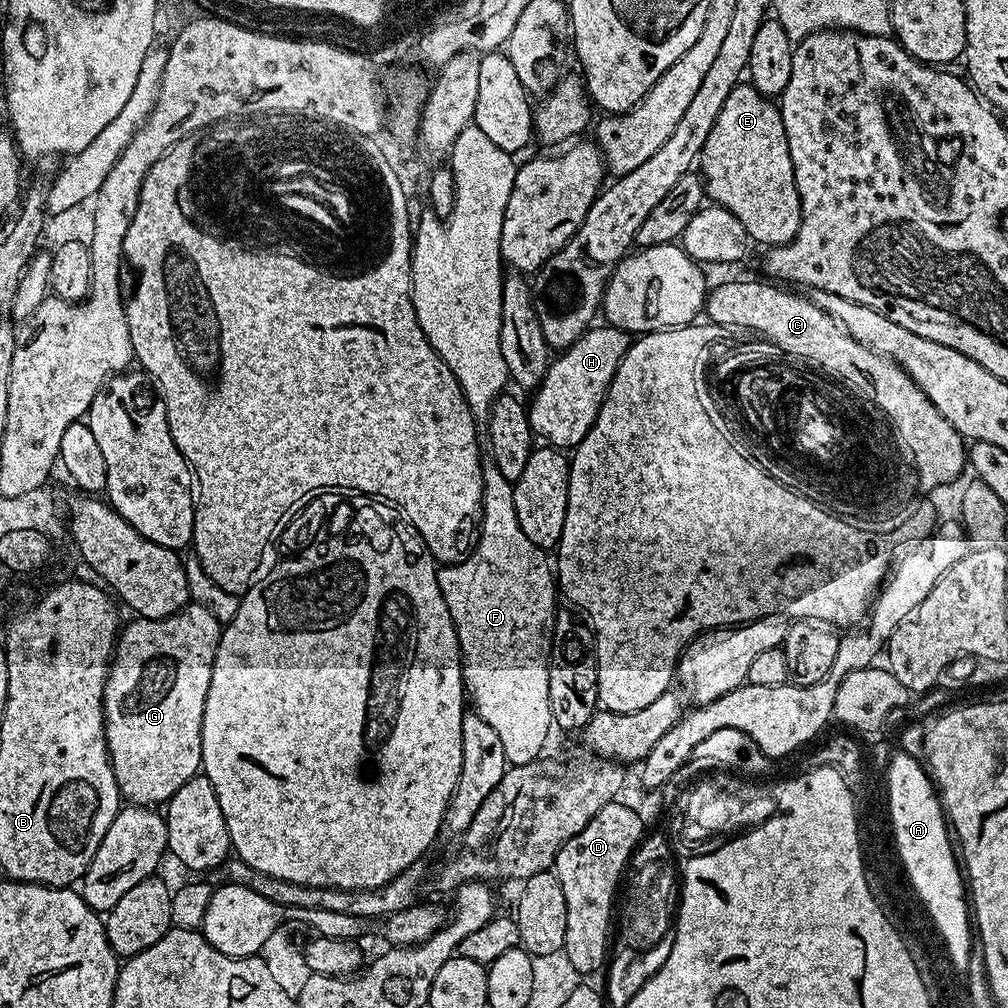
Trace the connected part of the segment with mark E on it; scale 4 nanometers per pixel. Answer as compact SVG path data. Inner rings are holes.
M741 82L734 90L730 90L730 98L726 98L726 103L722 105L718 122L714 122L714 128L710 130L710 136L706 138L704 149L700 152L698 168L701 168L699 171L702 173L707 199L730 210L730 214L734 214L738 222L746 226L749 241L756 243L757 240L763 246L775 246L790 243L794 234L798 234L800 199L780 109L769 97L753 88L751 83Z

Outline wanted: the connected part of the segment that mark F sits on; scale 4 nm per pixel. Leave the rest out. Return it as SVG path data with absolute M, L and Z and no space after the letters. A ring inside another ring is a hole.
M496 467L484 468L484 493L482 494L482 515L480 517L480 531L472 552L460 564L446 564L437 571L438 586L442 590L442 598L446 602L446 610L450 610L450 618L456 627L456 637L460 643L460 654L464 670L464 687L471 707L498 734L502 741L502 750L506 750L509 765L525 764L531 760L541 759L544 743L548 740L548 731L553 731L552 715L550 714L550 682L548 681L548 661L552 647L552 622L557 611L558 584L554 579L554 568L546 557L545 549L534 546L526 534L522 534L522 526L518 526L518 514L514 514L514 498L512 497L513 483L502 476Z

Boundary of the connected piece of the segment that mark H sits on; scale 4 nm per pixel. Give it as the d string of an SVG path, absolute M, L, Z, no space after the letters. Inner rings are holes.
M604 322L593 326L563 349L560 356L549 363L539 388L531 393L532 405L527 405L529 426L537 437L545 436L553 448L574 450L586 438L600 413L608 388L622 362L630 343L629 333Z

